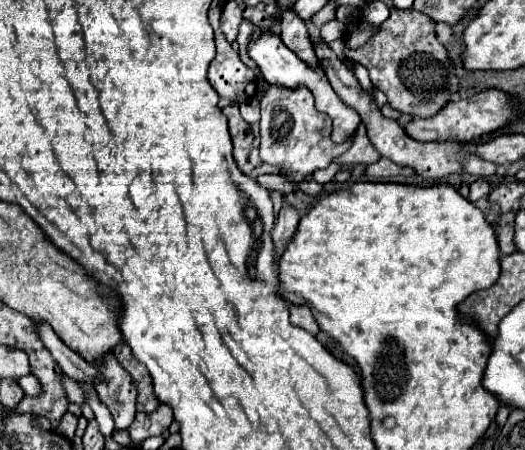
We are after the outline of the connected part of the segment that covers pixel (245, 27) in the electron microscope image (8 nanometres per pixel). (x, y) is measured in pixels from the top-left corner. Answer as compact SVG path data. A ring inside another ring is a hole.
M243 19L242 23L239 26L239 33L236 41L240 45L239 55L240 58L248 67L252 67L252 71L256 73L256 81L260 83L260 81L264 81L264 77L258 73L258 67L256 67L256 63L254 61L250 61L250 57L247 55L247 46L249 38L251 37L254 31L254 25L250 21Z

